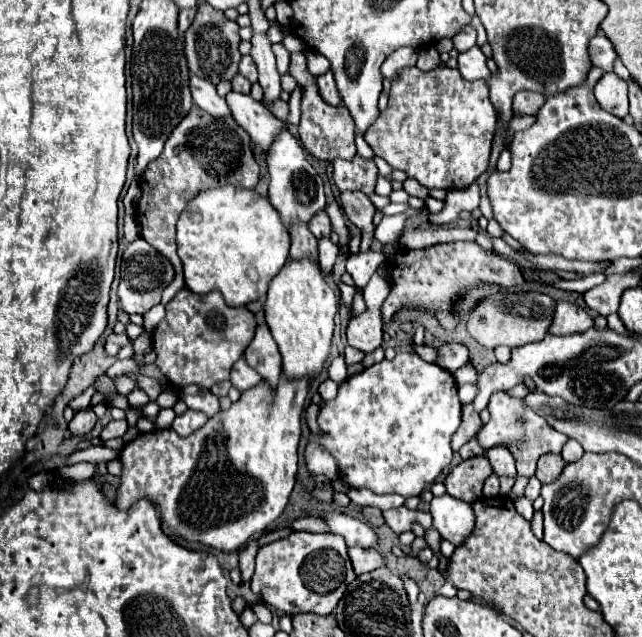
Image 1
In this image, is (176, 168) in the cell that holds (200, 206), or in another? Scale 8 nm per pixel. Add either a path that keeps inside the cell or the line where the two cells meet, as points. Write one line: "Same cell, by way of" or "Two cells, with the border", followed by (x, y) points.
Two cells, with the border (175, 237), (180, 214), (184, 211), (186, 204), (190, 203), (190, 200), (193, 200), (201, 191), (226, 187), (227, 185), (234, 186)

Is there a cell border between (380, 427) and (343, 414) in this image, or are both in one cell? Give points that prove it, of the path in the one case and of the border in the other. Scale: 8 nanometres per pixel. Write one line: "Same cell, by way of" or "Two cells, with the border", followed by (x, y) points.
Same cell, by way of (361, 421)

